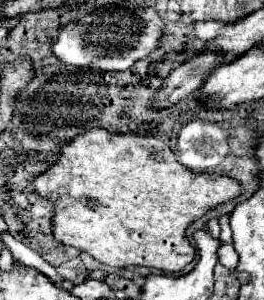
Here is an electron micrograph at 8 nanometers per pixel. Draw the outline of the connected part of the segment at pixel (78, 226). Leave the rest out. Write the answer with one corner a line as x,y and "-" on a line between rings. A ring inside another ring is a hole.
92,127
62,145
58,161
32,179
40,197
54,203
52,235
64,245
92,255
110,267
156,267
168,273
182,271
196,255
186,239
186,227
200,219
208,209
242,193
240,185
224,175
194,173
174,159
172,149
150,135
112,133
104,127

